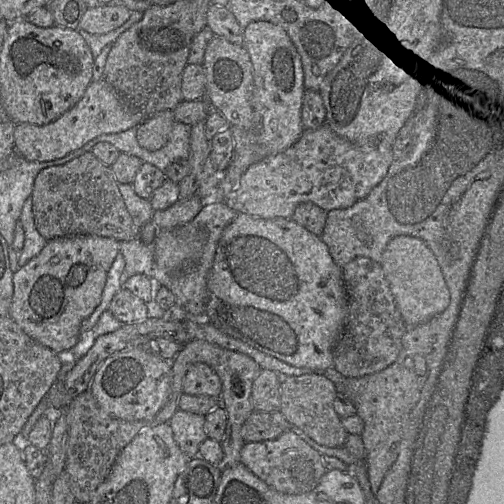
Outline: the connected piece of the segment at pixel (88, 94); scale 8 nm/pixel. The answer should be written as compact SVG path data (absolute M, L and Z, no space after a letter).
M92 80L82 98L51 123L46 125L16 124L14 130L15 151L28 161L57 160L81 148L99 135L137 127L145 118L147 117L140 111L129 107L106 80Z

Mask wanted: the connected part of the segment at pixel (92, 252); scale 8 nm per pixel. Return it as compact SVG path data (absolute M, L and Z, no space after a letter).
M94 235L48 240L41 252L13 274L10 317L35 341L59 354L74 347L82 322L102 300L107 274L120 252L113 238Z

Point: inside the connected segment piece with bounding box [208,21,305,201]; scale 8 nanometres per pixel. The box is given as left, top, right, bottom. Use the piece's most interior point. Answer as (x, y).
(278, 89)

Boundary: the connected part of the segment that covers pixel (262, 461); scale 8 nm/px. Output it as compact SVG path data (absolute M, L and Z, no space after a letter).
M290 430L272 440L244 443L240 463L267 485L285 494L311 491L327 471L322 464L321 454Z

